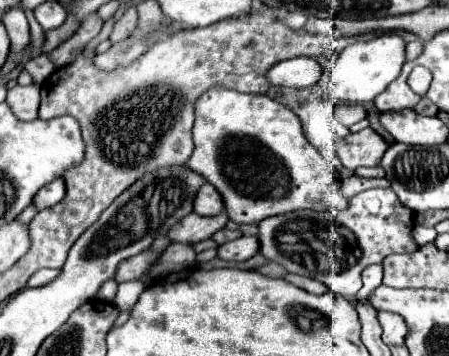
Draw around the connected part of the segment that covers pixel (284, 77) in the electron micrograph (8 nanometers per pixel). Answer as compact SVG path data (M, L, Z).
M294 57L276 63L266 77L270 83L278 87L294 87L294 89L306 89L318 83L322 75L322 67L312 57Z

